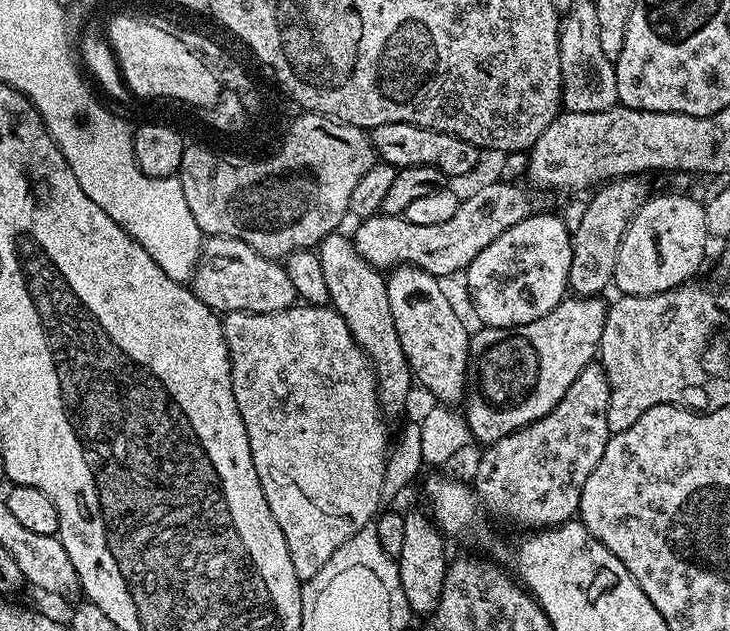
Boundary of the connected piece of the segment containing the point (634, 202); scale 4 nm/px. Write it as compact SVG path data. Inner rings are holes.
M635 175L613 179L599 189L600 192L589 203L583 205L585 213L578 230L572 233L572 261L568 286L579 296L590 296L603 293L607 284L614 280L616 255L628 224L636 211L649 199L650 192L644 189L642 179Z

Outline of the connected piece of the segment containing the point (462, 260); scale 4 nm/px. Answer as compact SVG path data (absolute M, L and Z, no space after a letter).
M467 195L449 221L437 226L419 226L401 216L375 214L365 217L352 241L355 250L372 268L386 272L401 266L413 266L437 278L463 271L474 257L503 233L502 224L478 222L478 209L472 210L475 195Z

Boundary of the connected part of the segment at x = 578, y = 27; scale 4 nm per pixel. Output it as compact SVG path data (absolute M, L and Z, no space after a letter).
M577 3L571 9L569 18L563 23L560 30L560 98L562 108L565 112L581 112L590 114L591 112L605 112L618 104L618 82L616 81L616 65L606 58L606 53L602 51L602 46L598 43L598 14L595 3Z

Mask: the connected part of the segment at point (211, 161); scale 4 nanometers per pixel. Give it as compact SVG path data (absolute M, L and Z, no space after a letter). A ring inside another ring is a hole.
M300 114L296 124L292 124L288 130L291 133L291 139L288 140L286 156L284 158L274 158L273 160L231 160L230 158L217 158L216 156L204 156L202 151L189 151L186 156L182 156L180 171L178 173L182 182L182 194L186 194L186 206L190 206L190 214L194 214L194 222L198 222L201 233L208 236L229 236L238 238L246 242L258 253L259 256L269 258L286 258L292 252L303 252L305 250L315 249L322 243L326 237L337 231L343 222L344 216L349 215L350 194L354 191L354 186L358 186L358 181L362 179L362 174L370 170L374 163L374 149L371 141L365 136L361 129L355 128L353 124L342 124L339 120L333 120L327 116L319 114Z

